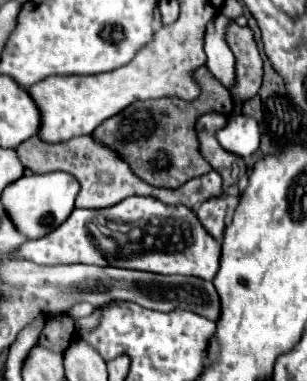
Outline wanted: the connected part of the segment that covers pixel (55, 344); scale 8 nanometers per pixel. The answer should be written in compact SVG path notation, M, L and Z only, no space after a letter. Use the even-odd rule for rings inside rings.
M71 316L55 317L54 321L46 321L46 333L40 335L39 345L49 348L57 354L63 354L72 340L74 332L74 319Z

